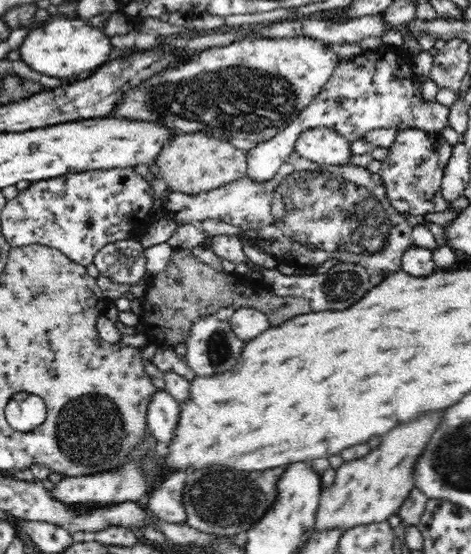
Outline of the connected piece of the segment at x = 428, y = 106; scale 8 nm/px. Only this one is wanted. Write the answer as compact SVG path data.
M383 46L364 50L359 55L342 60L332 72L328 83L297 118L276 137L259 143L247 152L247 173L254 182L272 179L287 157L295 152L295 141L306 130L325 127L337 131L348 141L364 138L374 129L419 129L436 132L440 136L449 126L450 107L422 98L422 81L413 72L412 59L401 50Z

